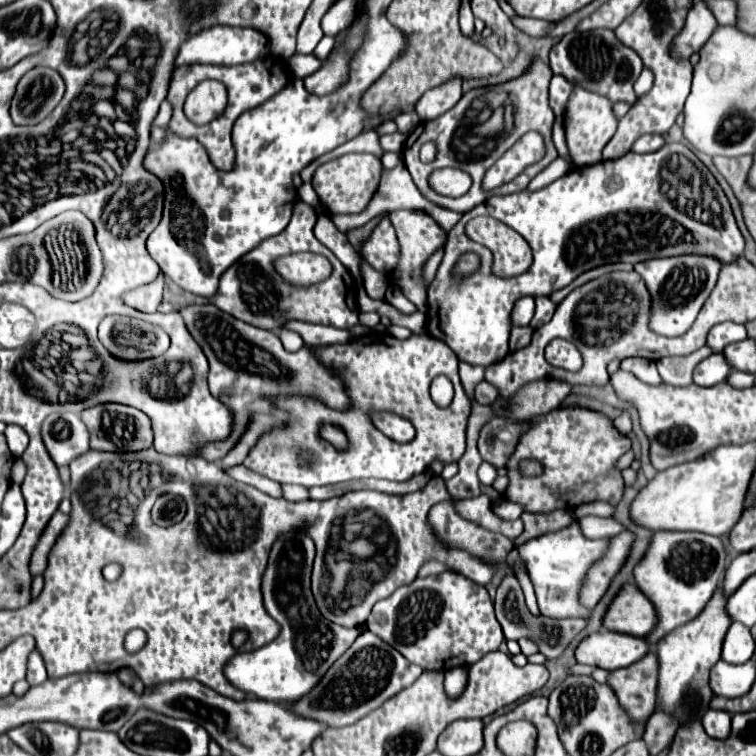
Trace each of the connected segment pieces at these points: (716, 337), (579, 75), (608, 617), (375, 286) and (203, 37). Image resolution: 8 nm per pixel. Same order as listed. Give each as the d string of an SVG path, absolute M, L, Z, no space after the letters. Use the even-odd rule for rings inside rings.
M719 323L717 327L713 327L709 331L709 337L707 337L707 345L713 347L713 351L723 351L729 343L735 343L735 341L743 341L747 339L747 331L745 331L745 325L739 325L739 323Z
M593 29L593 31L575 31L565 35L549 53L549 63L553 73L563 75L573 85L583 87L585 91L593 91L611 99L613 103L625 101L629 105L637 103L637 95L633 91L633 81L639 77L643 63L635 51L625 47L611 29Z
M625 583L603 615L603 627L617 633L645 637L657 621L651 601L633 583Z
M363 261L363 279L365 279L365 291L371 299L383 299L385 297L385 289L387 289L387 277L373 271L373 267L369 269L367 263Z
M211 27L201 31L201 35L193 35L181 45L175 59L175 68L181 65L195 63L207 65L241 65L241 63L251 63L255 59L267 56L270 53L267 45L267 37L261 35L259 31L247 29L247 27Z

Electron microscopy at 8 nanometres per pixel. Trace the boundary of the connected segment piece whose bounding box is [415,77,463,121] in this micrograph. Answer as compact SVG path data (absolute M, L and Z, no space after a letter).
M459 77L451 79L449 83L443 83L441 87L435 87L435 89L429 89L417 103L417 113L423 121L429 121L429 119L435 119L437 115L441 115L443 111L451 109L459 99L461 99L463 91L461 91L461 81Z

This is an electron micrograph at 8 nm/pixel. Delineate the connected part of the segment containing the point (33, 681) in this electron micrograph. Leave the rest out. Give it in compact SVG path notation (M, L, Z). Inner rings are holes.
M35 651L31 657L29 657L29 667L27 667L27 681L29 685L39 685L43 681L47 681L47 671L45 671L45 665L43 665L43 659L41 655Z

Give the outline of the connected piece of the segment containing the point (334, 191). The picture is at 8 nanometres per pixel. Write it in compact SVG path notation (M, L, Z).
M349 153L317 167L317 171L311 177L311 185L321 203L325 203L325 207L331 213L359 213L375 193L381 169L382 163L379 157L371 153Z

